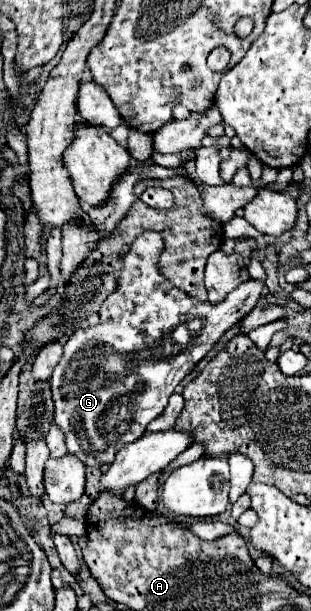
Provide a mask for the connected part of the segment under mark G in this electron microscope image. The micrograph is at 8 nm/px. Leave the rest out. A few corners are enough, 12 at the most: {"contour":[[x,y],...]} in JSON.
{"contour":[[125,256],[51,376],[67,452],[111,464],[249,314],[263,282],[199,302]]}

